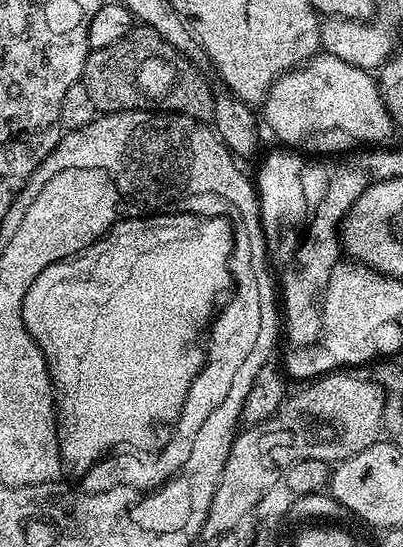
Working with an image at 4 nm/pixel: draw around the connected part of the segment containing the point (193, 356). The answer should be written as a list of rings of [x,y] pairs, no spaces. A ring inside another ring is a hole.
[[[168,211],[165,214],[141,216],[138,219],[120,220],[106,235],[88,245],[78,255],[62,260],[41,270],[22,299],[22,321],[28,334],[43,352],[50,369],[50,377],[57,403],[59,454],[65,467],[78,474],[85,474],[100,460],[105,460],[115,450],[138,450],[134,448],[158,448],[167,443],[172,429],[178,422],[188,390],[204,363],[204,348],[200,341],[204,329],[211,323],[219,303],[218,295],[231,287],[230,253],[236,237],[231,221],[225,216],[197,216],[190,212]]]

